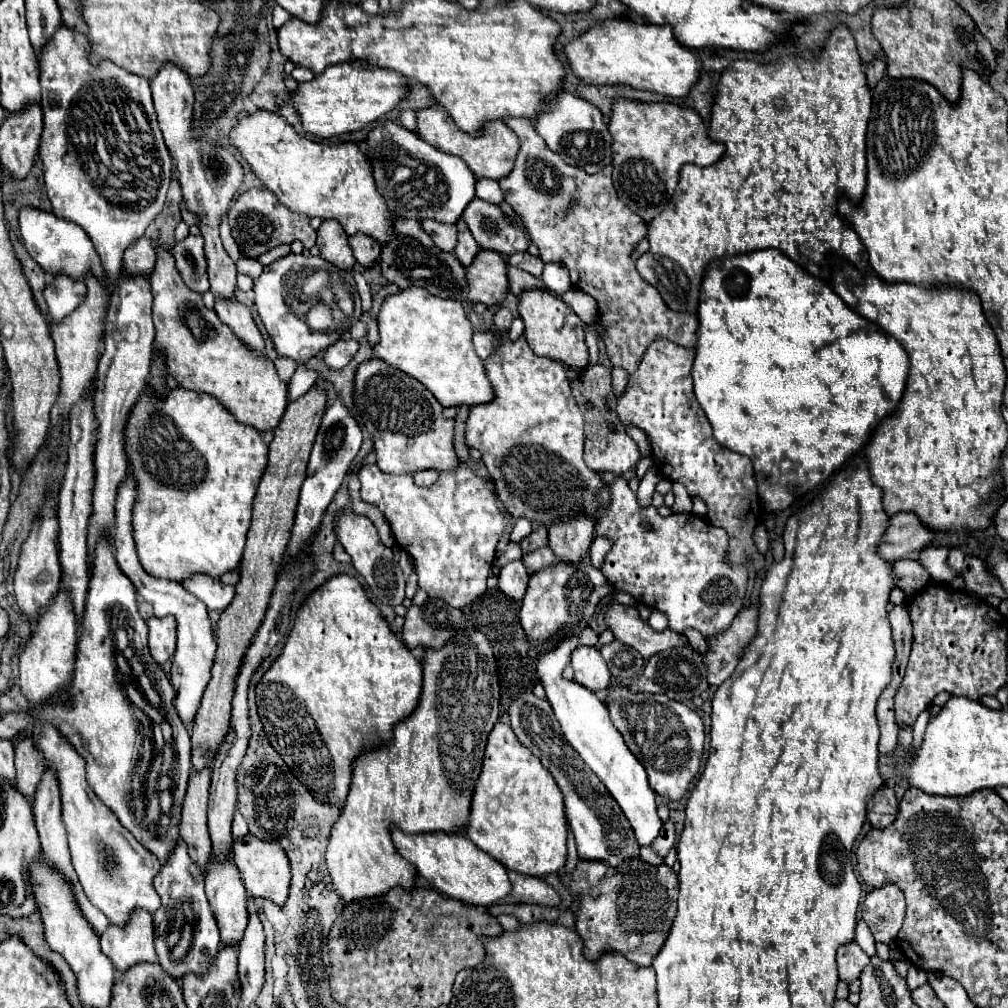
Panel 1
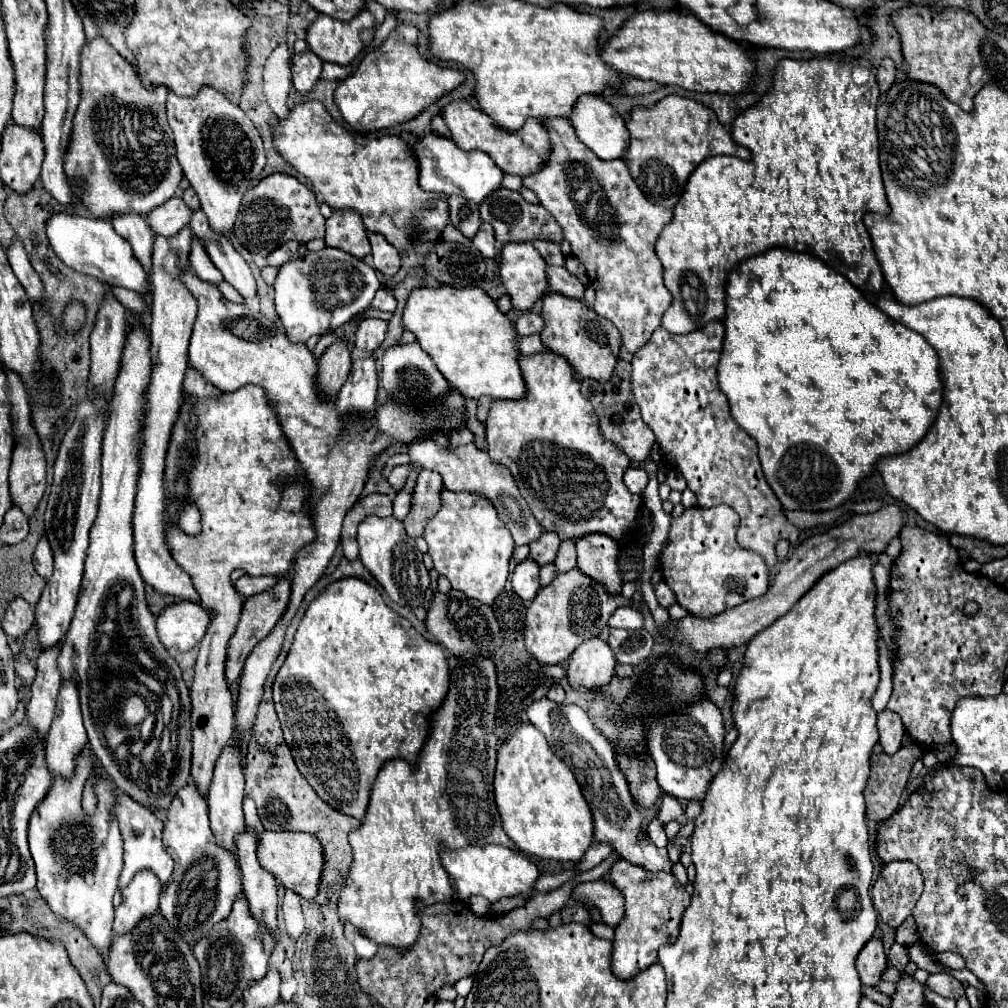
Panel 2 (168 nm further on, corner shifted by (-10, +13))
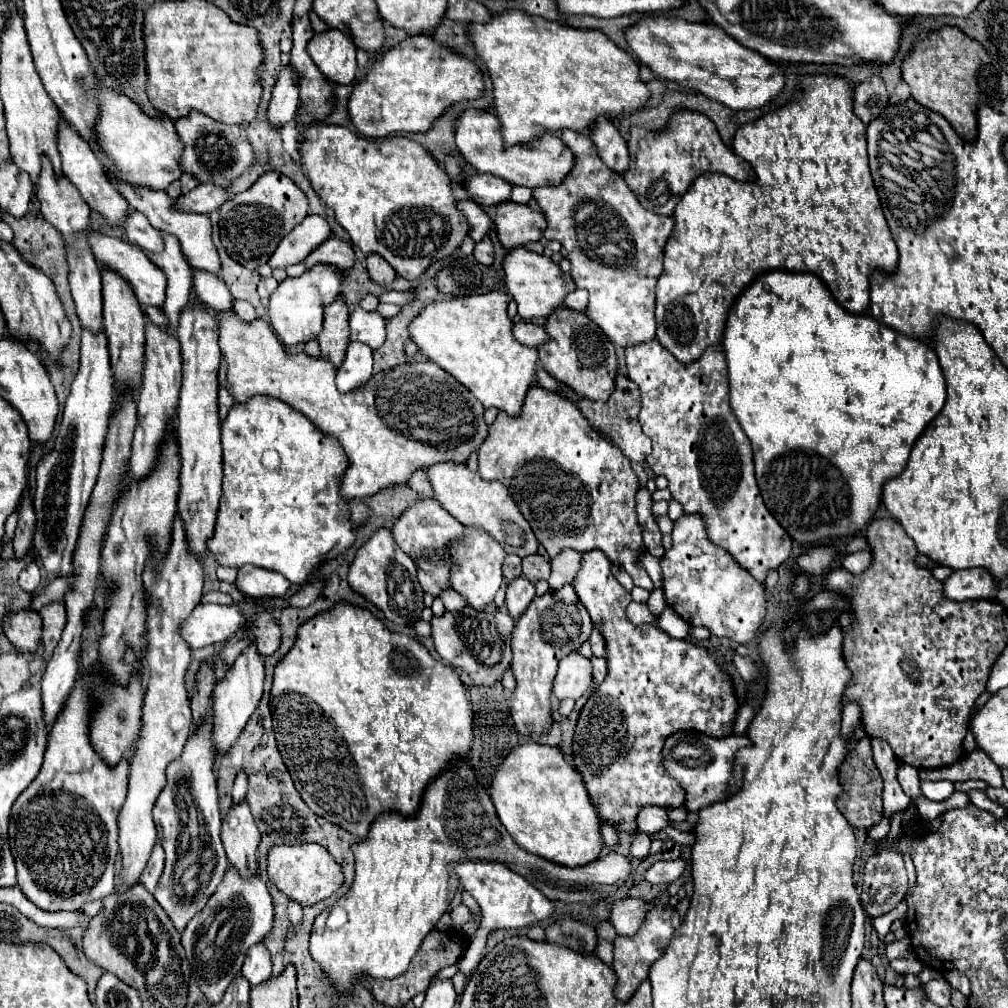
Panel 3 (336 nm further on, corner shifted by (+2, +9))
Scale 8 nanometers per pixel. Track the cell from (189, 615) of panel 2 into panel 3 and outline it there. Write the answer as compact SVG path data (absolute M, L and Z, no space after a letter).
M198 604L180 624L180 636L190 650L196 650L232 638L240 628L244 628L244 624L246 618L236 606Z

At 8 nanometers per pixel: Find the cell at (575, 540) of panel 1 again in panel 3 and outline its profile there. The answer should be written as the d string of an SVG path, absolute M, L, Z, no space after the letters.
M590 550L590 552L584 552L584 554L582 554L580 568L578 568L578 572L576 572L576 578L574 578L574 584L572 584L572 586L574 586L574 590L576 590L578 598L580 598L580 602L584 602L584 606L588 608L594 626L604 634L604 640L608 642L608 658L606 658L606 660L608 660L608 676L606 676L606 680L604 680L602 684L598 684L598 686L594 688L594 692L590 694L586 706L584 706L582 712L580 712L580 720L578 720L578 726L576 726L576 732L574 732L574 740L572 740L572 746L574 746L572 756L574 756L574 762L576 762L576 766L578 766L578 770L580 770L582 778L584 778L584 782L586 782L586 788L588 788L588 792L590 792L592 804L594 804L596 810L598 810L598 816L604 818L604 820L608 820L608 822L612 822L612 824L616 824L616 828L618 828L620 832L632 832L632 830L636 830L636 814L638 814L644 806L666 806L666 808L674 808L674 806L682 806L682 804L684 804L684 800L680 798L680 790L676 790L676 782L672 782L670 778L664 778L664 770L662 770L662 766L660 766L660 758L662 758L660 750L662 750L664 740L666 740L670 734L678 732L678 730L696 730L696 732L704 732L704 734L708 734L708 736L728 736L728 734L732 732L732 720L734 720L734 714L736 714L738 704L736 704L736 698L734 698L734 694L732 694L732 682L730 682L728 674L720 670L720 666L716 664L716 660L714 660L704 648L700 648L700 646L696 646L696 644L690 644L690 642L686 642L686 640L670 638L668 634L664 634L664 632L660 632L660 630L656 630L656 628L652 628L652 626L648 626L648 624L646 624L646 626L632 626L630 622L626 622L624 610L626 610L626 606L632 602L632 598L630 598L630 592L626 592L626 590L618 584L618 580L612 576L612 572L610 572L610 560L606 558L604 552L600 552L600 550Z

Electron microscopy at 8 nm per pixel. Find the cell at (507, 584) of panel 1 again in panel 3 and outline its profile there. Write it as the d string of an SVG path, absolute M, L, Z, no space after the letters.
M522 576L512 580L508 584L508 590L506 590L506 608L508 608L510 616L518 618L528 608L528 604L532 602L534 596L536 596L536 592L534 592L532 582L524 580Z

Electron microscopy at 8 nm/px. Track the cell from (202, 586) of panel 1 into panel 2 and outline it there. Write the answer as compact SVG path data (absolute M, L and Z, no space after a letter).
M244 574L240 580L236 580L236 590L244 596L254 596L264 590L270 590L278 580L280 576L256 576L254 578L254 576Z

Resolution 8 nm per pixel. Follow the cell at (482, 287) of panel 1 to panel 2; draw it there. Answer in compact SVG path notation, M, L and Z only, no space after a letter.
M532 242L504 244L500 276L512 298L512 306L520 312L530 312L534 302L548 292L546 260L538 254Z

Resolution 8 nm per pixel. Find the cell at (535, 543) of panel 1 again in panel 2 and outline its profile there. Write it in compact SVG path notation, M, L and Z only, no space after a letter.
M544 532L536 542L532 542L530 546L530 558L538 564L550 564L556 558L556 550L560 546L560 538L554 532Z

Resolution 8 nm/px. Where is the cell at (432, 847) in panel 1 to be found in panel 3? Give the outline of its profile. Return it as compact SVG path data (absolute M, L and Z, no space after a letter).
M468 860L460 862L454 868L460 884L466 892L474 896L474 900L480 904L482 910L482 928L486 930L510 930L510 928L522 928L532 922L544 920L552 916L554 906L552 902L540 894L528 880L524 880L520 874L512 872L508 866L500 862L480 862L480 860Z

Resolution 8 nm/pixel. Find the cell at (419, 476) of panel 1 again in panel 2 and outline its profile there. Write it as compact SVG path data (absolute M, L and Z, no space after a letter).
M422 470L418 474L410 512L404 518L404 528L410 538L420 538L424 534L424 526L428 524L428 518L434 518L442 502L440 490L442 490L442 478L438 472Z

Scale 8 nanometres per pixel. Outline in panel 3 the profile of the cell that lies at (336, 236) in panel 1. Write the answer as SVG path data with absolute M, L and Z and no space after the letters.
M330 236L316 250L312 250L312 254L308 254L308 258L304 260L304 264L308 268L314 266L314 264L318 264L318 262L322 262L322 264L334 264L338 270L346 272L356 262L354 246L350 242L346 242L346 240Z

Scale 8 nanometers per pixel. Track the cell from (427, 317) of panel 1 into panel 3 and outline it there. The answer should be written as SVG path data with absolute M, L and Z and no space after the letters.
M500 290L476 296L460 296L452 300L432 302L424 306L424 310L410 322L408 332L412 342L418 346L418 352L430 362L438 364L444 372L454 376L464 388L468 388L484 408L504 410L508 416L518 416L522 410L524 396L532 384L536 384L534 366L538 354L534 348L526 348L512 338L512 320L506 314L508 296Z

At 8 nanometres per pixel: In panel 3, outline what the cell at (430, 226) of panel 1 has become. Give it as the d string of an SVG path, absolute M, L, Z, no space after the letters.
M458 200L456 208L460 210L460 214L464 214L464 218L466 218L468 224L470 224L468 236L470 236L474 242L480 242L480 240L486 236L486 232L490 230L490 226L492 226L488 214L486 214L480 206L476 206L474 202L470 202L470 200Z

